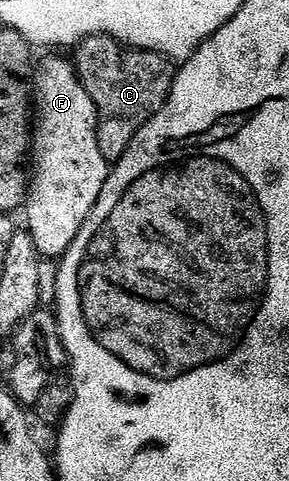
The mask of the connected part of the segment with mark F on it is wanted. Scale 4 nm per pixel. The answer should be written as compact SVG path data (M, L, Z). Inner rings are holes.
M52 53L49 59L35 64L32 81L32 102L34 104L34 126L30 144L30 182L26 196L28 223L26 229L32 235L34 245L41 256L60 257L68 250L74 237L82 229L84 218L92 212L98 197L108 179L110 165L98 149L96 136L96 110L90 95L76 77L76 68L71 62L59 59Z

